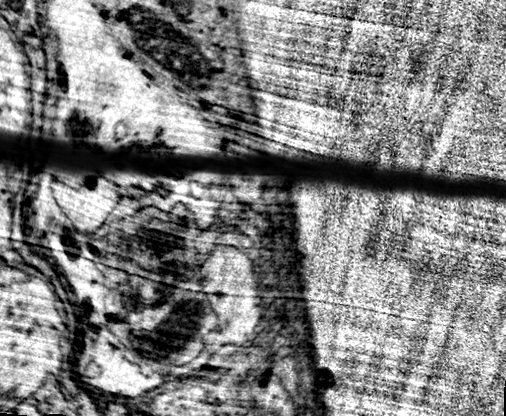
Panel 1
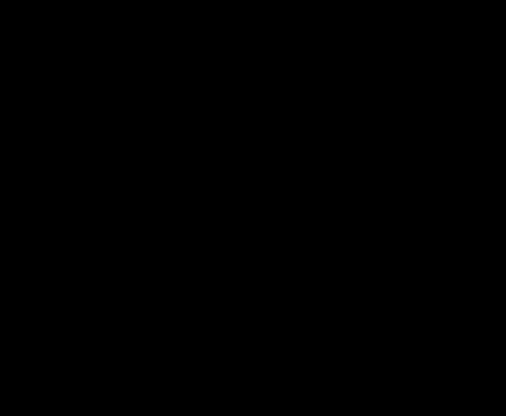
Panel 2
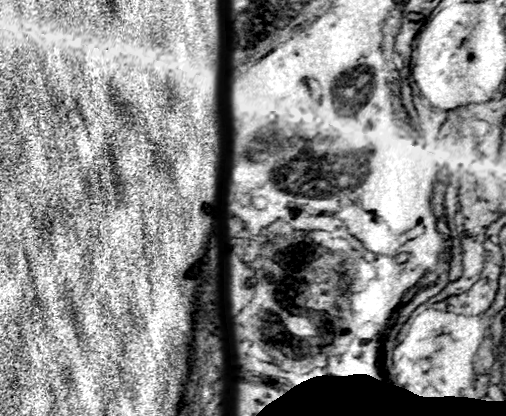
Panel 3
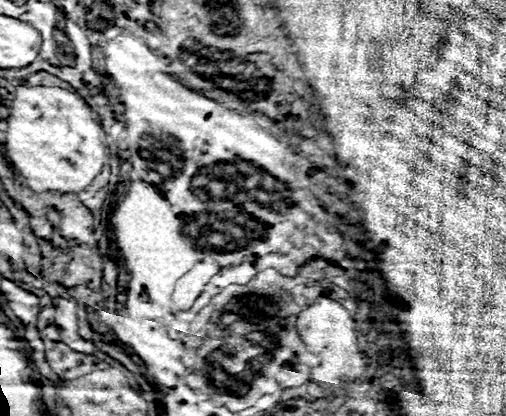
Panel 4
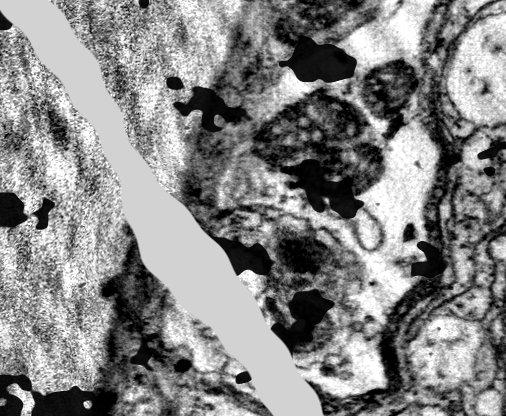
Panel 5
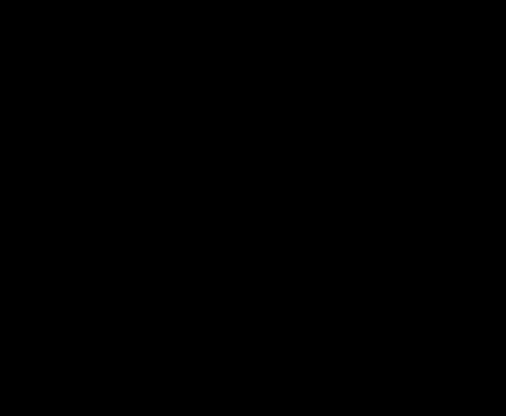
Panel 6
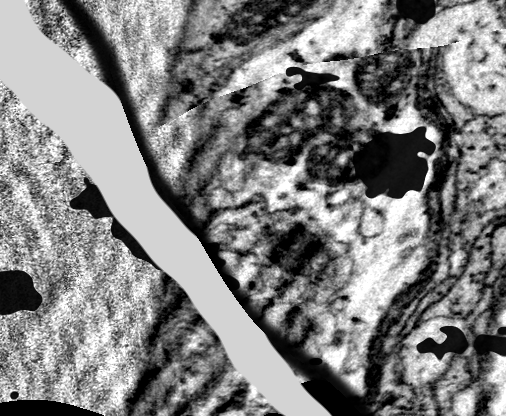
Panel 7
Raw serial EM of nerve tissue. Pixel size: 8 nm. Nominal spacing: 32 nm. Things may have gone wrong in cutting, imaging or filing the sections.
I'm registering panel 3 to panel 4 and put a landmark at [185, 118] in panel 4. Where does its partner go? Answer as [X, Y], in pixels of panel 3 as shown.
[319, 54]

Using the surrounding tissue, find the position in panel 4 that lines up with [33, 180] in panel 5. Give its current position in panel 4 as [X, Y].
[483, 196]

